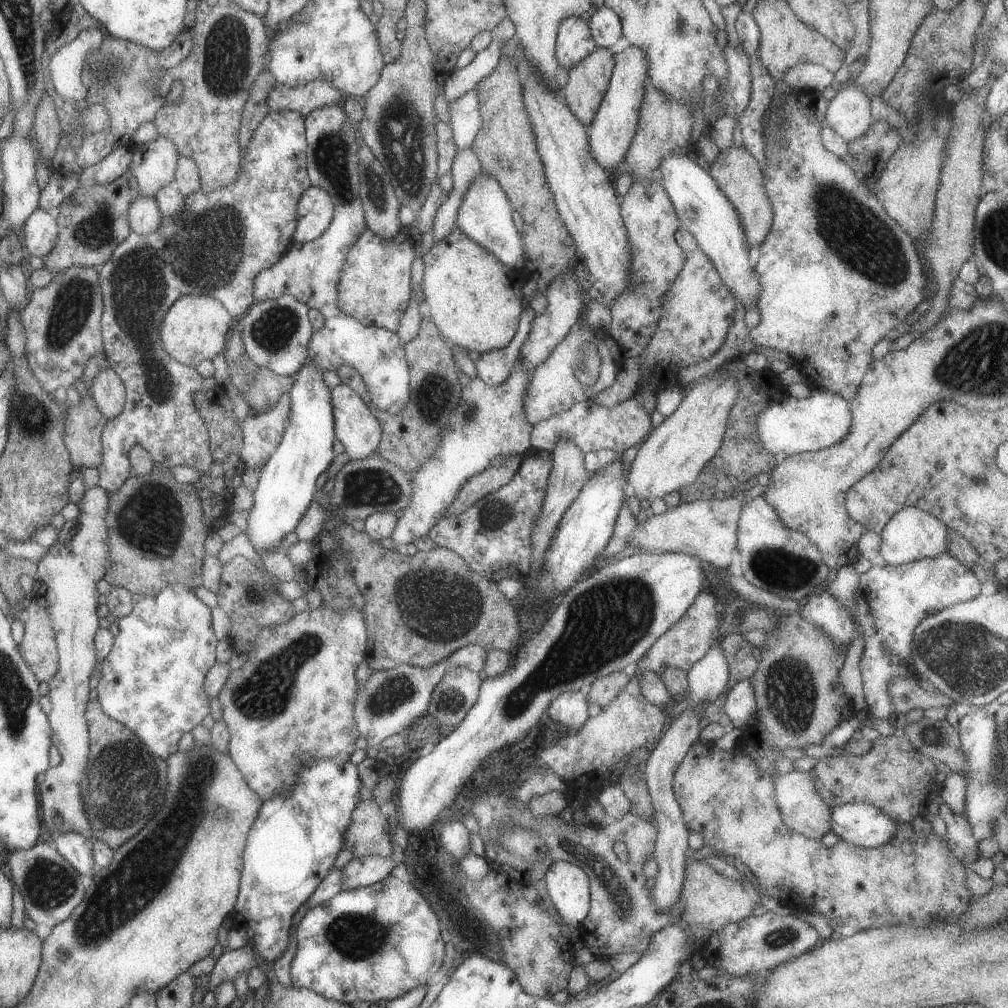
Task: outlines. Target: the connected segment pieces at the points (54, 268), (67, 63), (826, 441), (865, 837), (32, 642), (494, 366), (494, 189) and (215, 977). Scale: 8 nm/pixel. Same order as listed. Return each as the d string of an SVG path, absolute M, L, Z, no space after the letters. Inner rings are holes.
M127 169L111 184L93 184L89 188L77 187L57 206L58 235L51 252L42 258L43 267L53 275L69 266L100 267L113 249L131 232L128 210L139 196L135 176Z
M99 26L85 29L53 52L48 69L53 88L59 94L64 108L80 105L87 96L87 88L81 82L81 72L85 66L85 57L92 58L102 38Z
M814 385L810 386L810 394L806 398L796 399L787 396L781 402L770 404L765 410L761 410L757 420L755 420L757 436L761 446L778 460L782 460L789 455L814 453L817 450L833 446L833 444L837 444L845 438L845 434L849 432L849 426L851 426L849 402L843 400L838 394Z
M847 803L830 808L829 832L856 847L875 848L893 836L895 824L884 812L865 803Z
M32 599L25 606L22 623L24 635L18 644L19 654L38 682L53 678L58 668L58 654L48 612Z
M525 305L519 317L517 332L509 340L509 344L503 348L497 348L497 350L480 353L479 358L474 361L474 366L476 376L481 382L494 387L503 384L509 378L511 369L520 357L521 344L525 342L527 332L529 332L532 320L535 317L536 314L531 310L531 307Z
M481 171L481 174L469 184L469 190L463 194L455 224L469 240L485 248L485 251L491 252L501 264L505 264L510 269L521 268L524 266L522 236L513 224L511 212L509 200L499 183L492 176Z
M249 942L247 945L230 950L230 952L223 952L215 961L213 968L207 974L199 976L195 979L195 988L212 991L225 980L232 982L237 974L248 971L256 966L254 954L258 954L257 948L254 948Z

